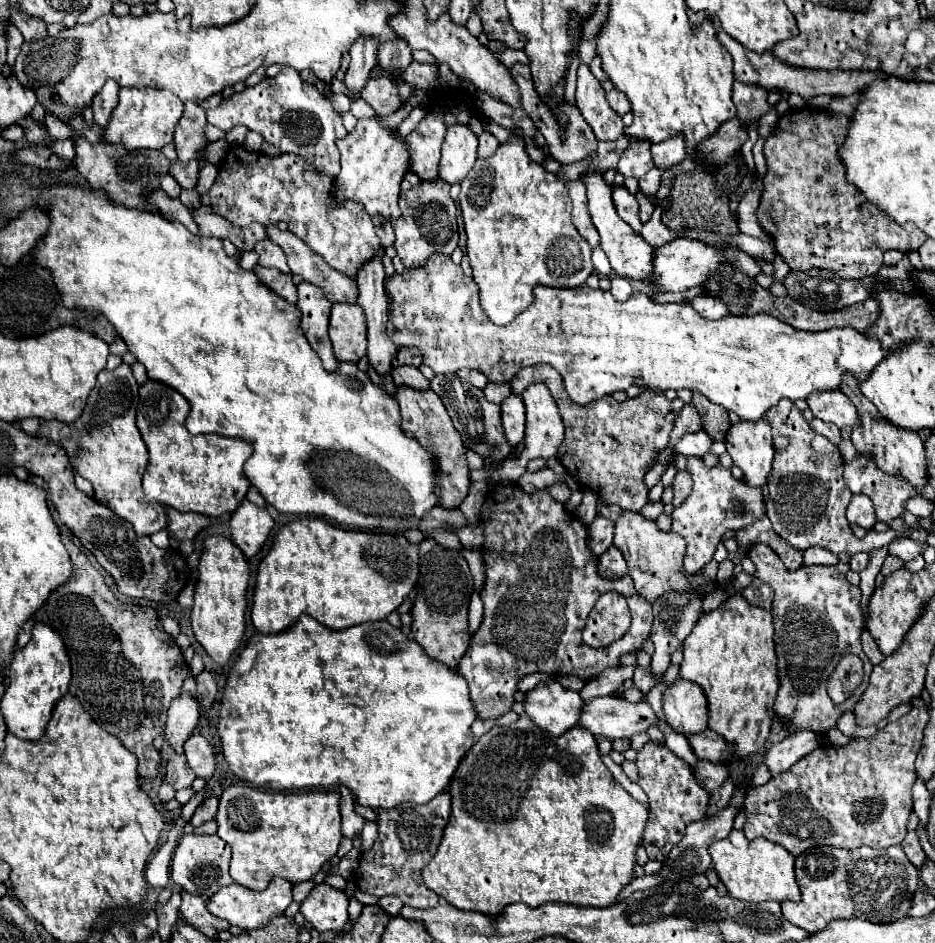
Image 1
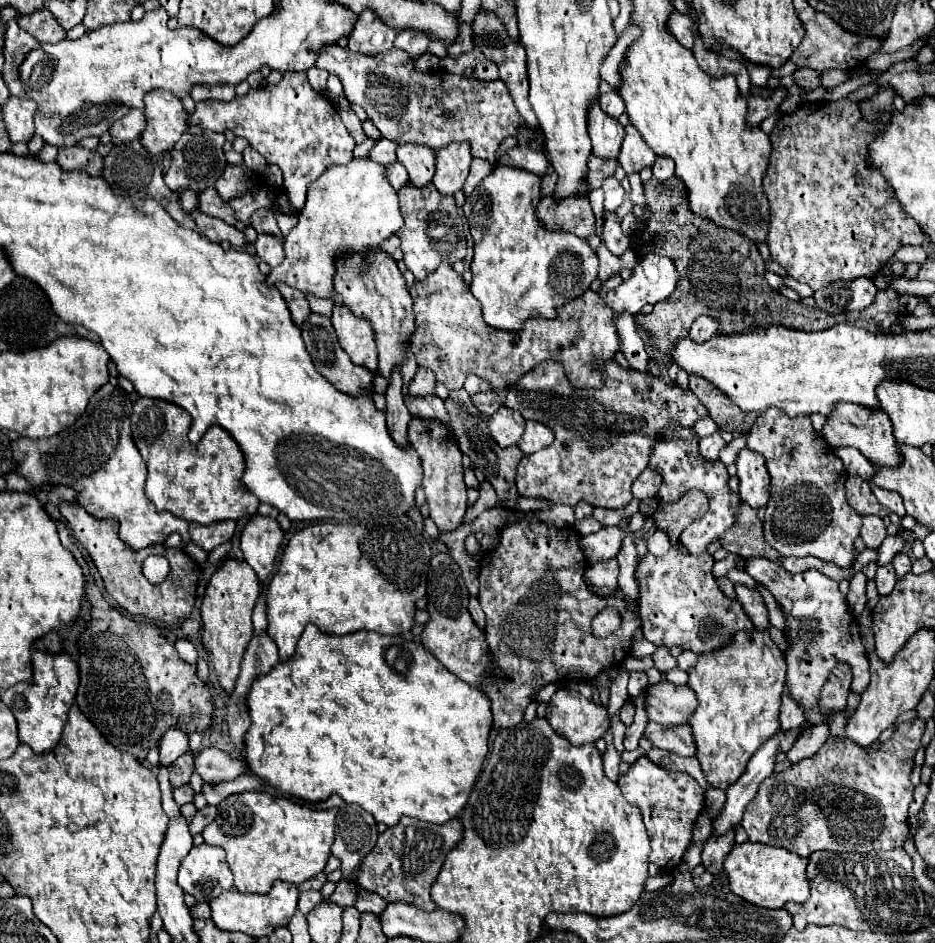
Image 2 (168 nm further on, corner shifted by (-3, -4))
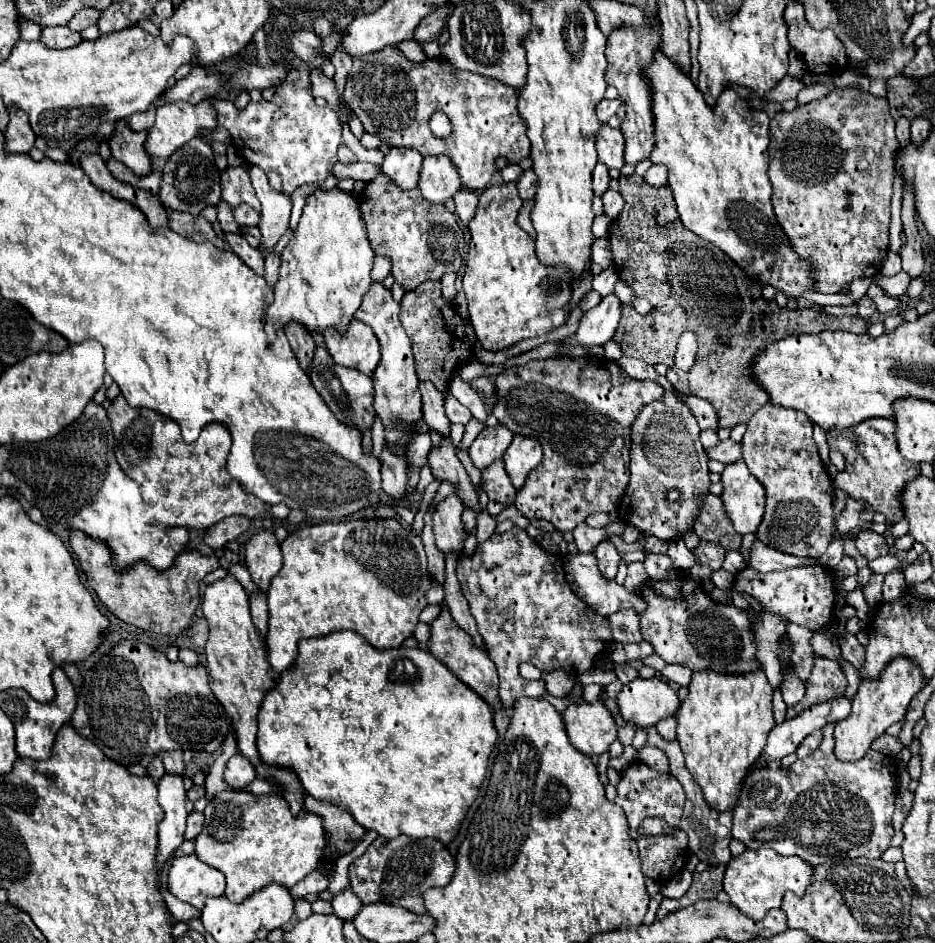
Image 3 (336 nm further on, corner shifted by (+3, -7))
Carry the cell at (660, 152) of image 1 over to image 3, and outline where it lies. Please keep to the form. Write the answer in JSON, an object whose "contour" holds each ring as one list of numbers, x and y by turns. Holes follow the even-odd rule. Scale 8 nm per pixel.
{"contour":[[651,165,649,171,643,177,645,177,645,181,649,185,663,187,663,185,667,185,667,167,663,167,663,165]]}

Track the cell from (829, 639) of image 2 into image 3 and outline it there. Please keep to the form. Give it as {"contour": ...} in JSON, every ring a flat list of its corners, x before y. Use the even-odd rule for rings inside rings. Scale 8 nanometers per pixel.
{"contour":[[818,564,811,567,793,567,765,575,747,567,741,573,737,573,735,591,757,599,757,603,765,613,781,615,787,621,803,625,811,631,825,631,835,607,834,581,834,574,832,578,831,572]]}

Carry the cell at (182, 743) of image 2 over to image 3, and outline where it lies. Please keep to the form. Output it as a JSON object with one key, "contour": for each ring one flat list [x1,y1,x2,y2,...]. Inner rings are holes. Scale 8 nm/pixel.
{"contour":[[153,757,153,761,151,761,149,767,147,767,147,777,159,781,163,775,165,775,165,767,163,767,161,759,159,759,159,757]]}

